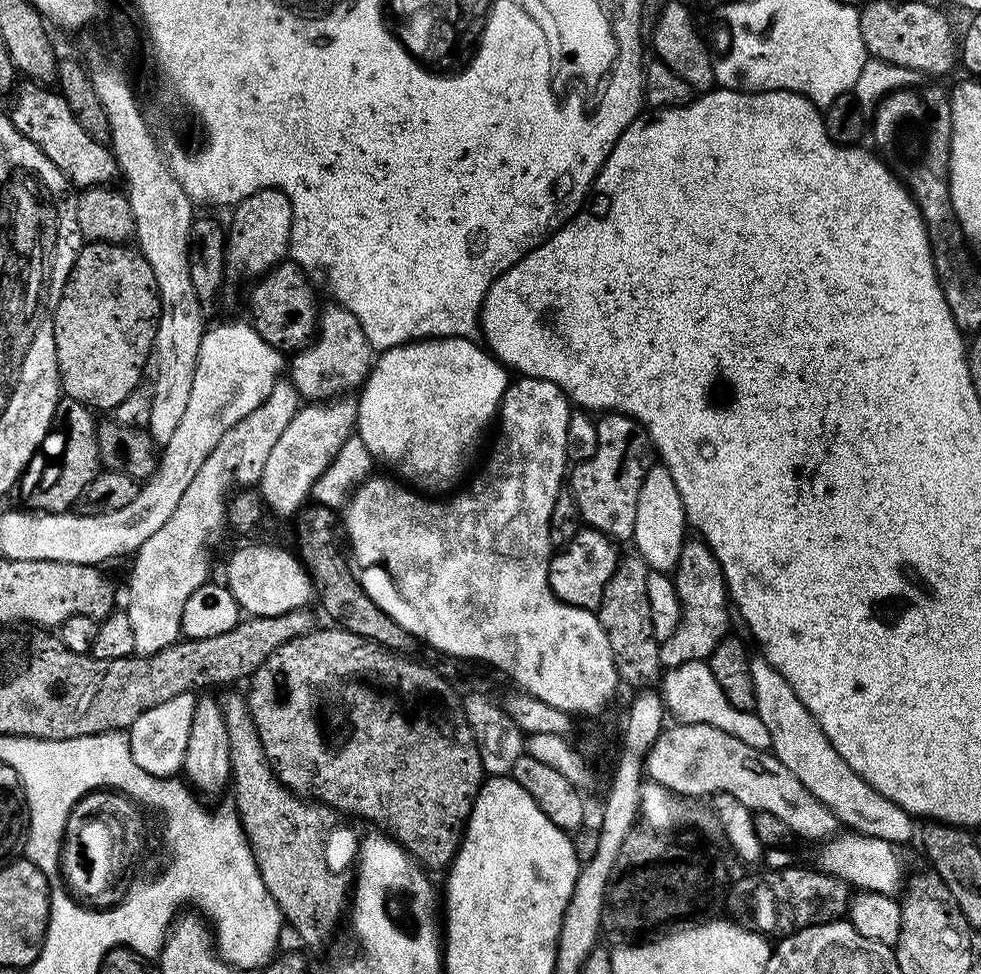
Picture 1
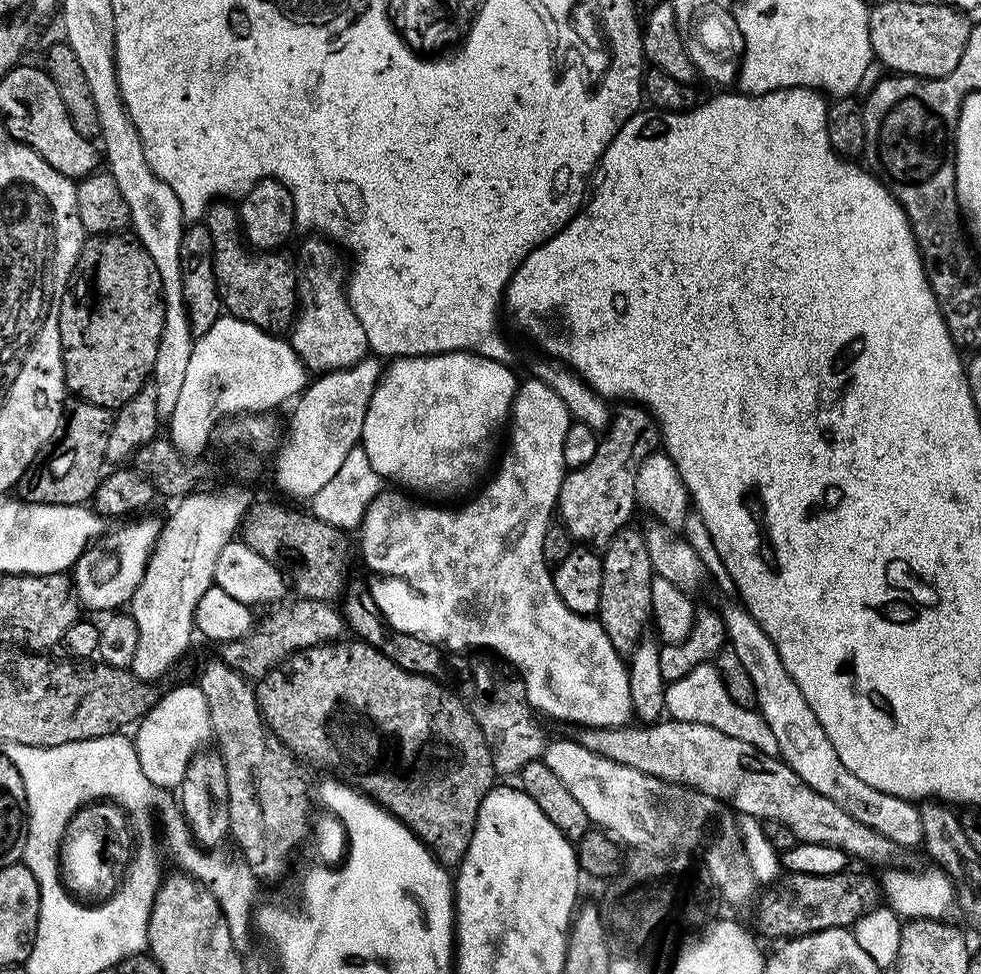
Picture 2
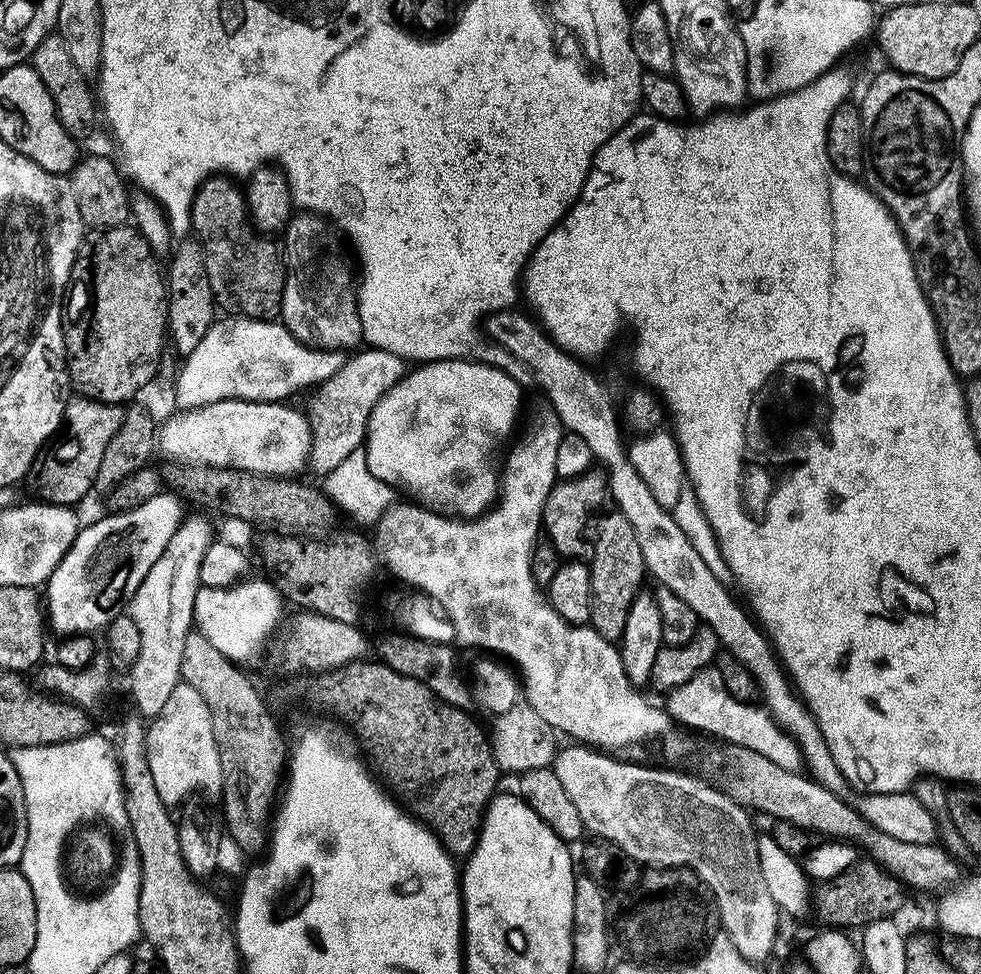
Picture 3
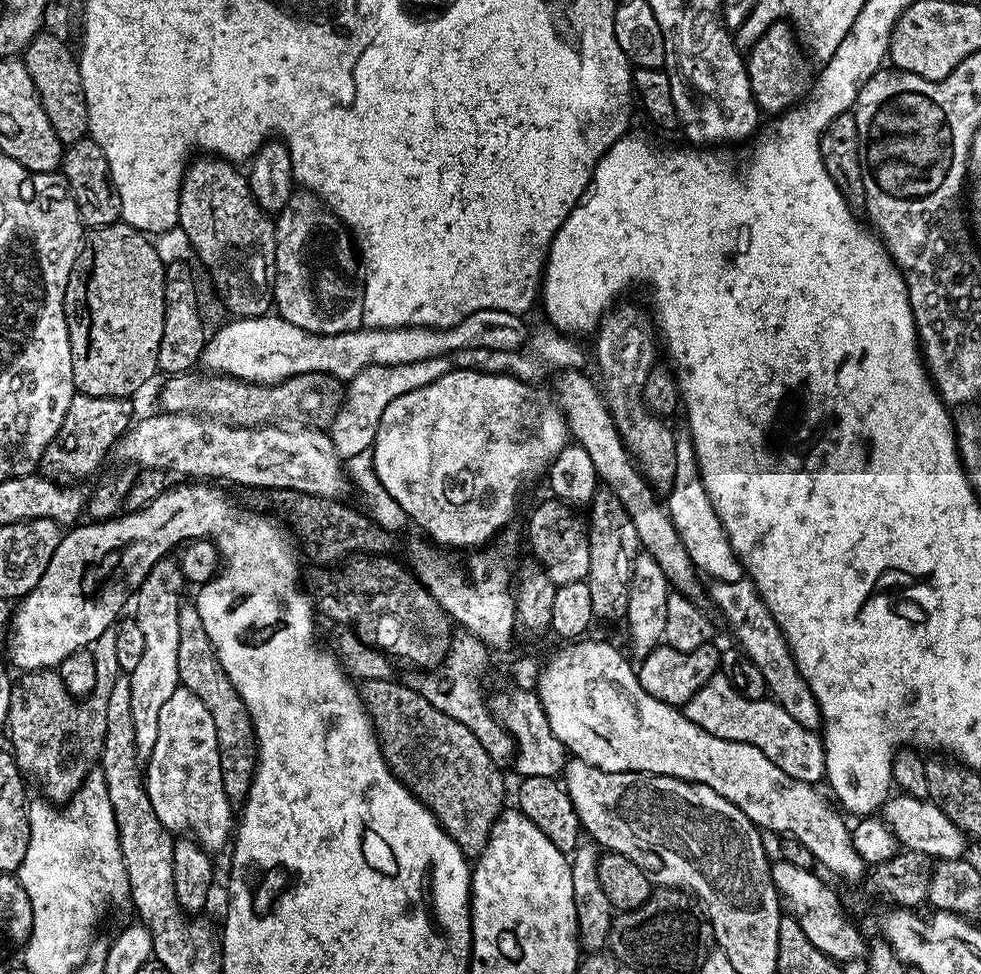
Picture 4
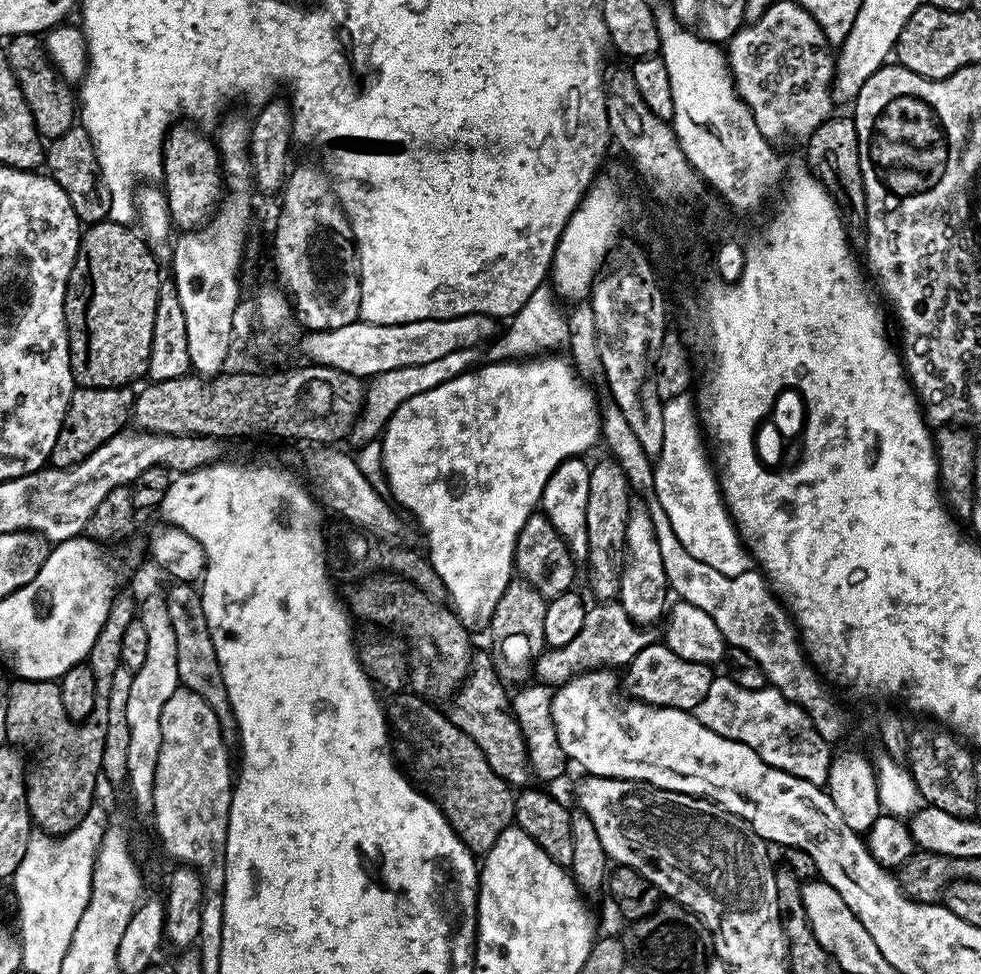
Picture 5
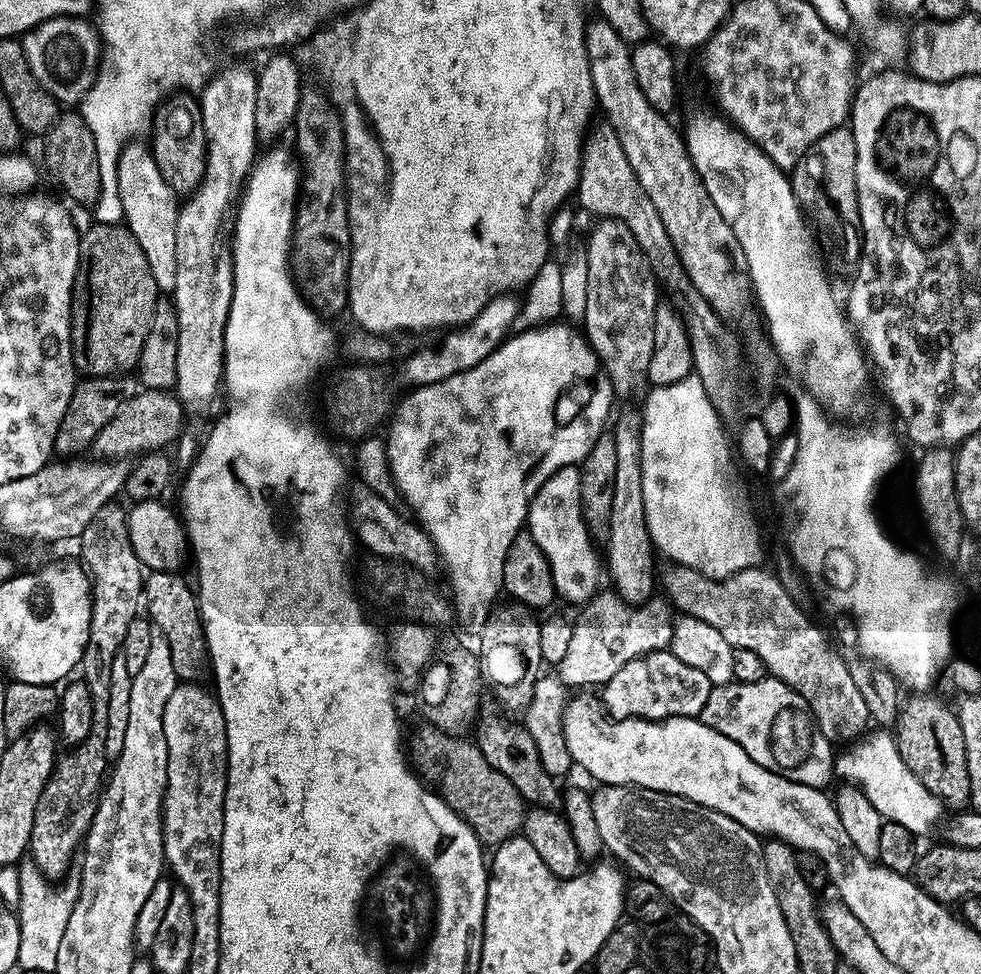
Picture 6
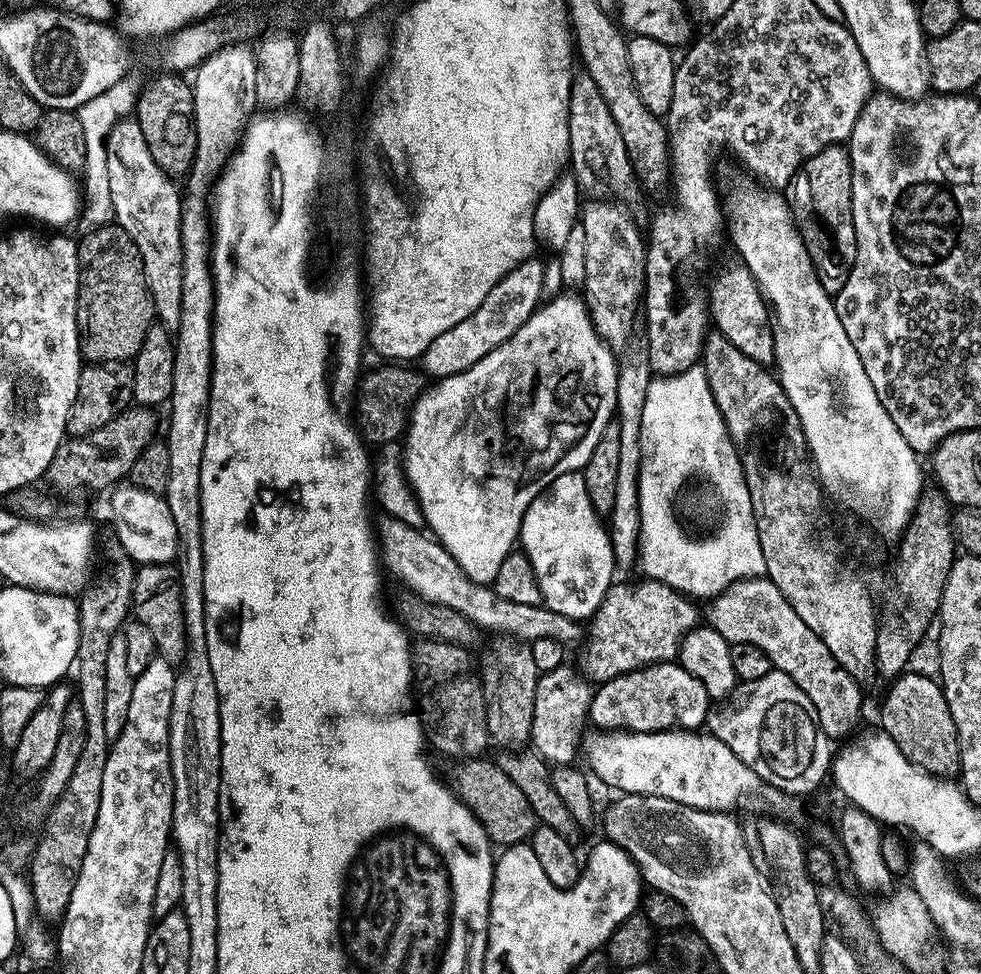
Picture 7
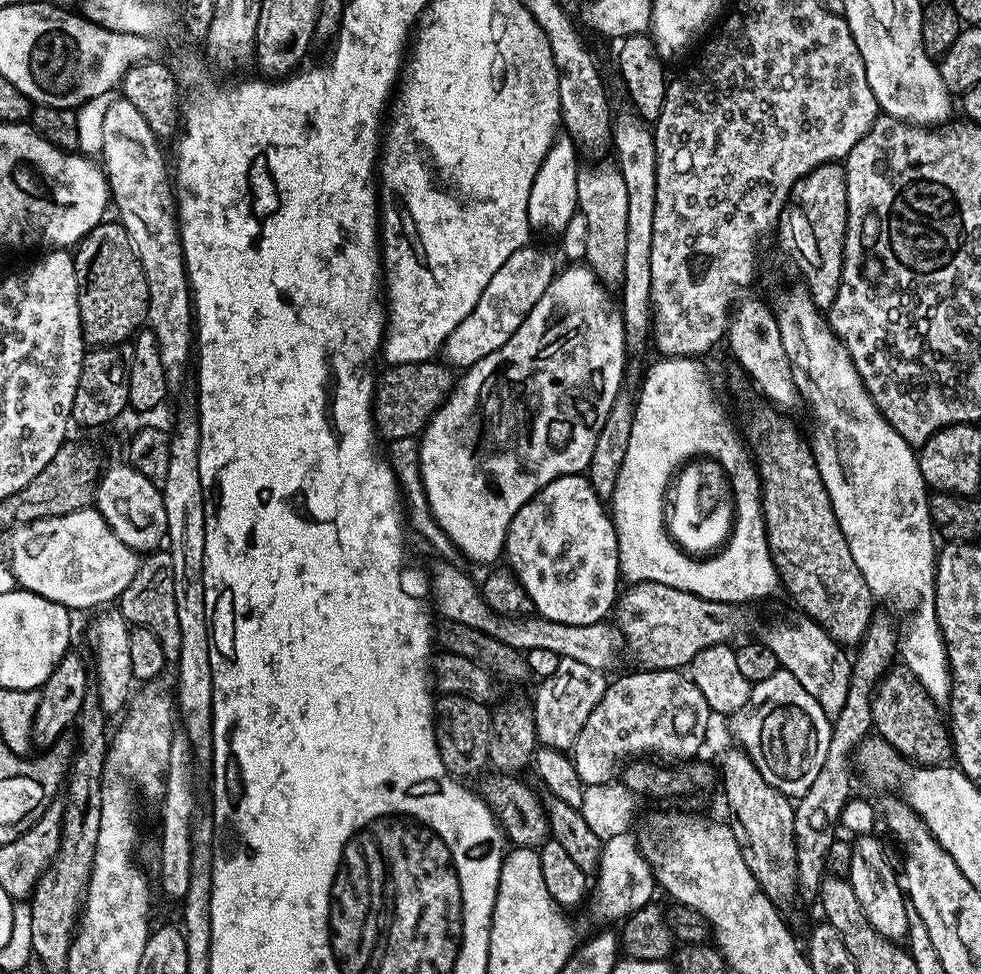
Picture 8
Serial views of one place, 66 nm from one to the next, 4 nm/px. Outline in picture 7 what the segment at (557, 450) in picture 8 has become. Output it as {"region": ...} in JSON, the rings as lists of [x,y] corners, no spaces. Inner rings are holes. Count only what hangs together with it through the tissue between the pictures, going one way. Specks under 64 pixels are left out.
{"region":[[[579,295],[576,296],[556,296],[549,304],[548,301],[541,303],[532,313],[532,317],[511,338],[502,342],[502,346],[490,350],[486,358],[474,362],[474,366],[458,374],[437,379],[433,388],[431,385],[420,395],[408,415],[408,427],[402,437],[403,467],[408,485],[415,492],[416,500],[420,504],[427,531],[439,540],[441,546],[452,555],[454,562],[458,562],[458,566],[462,566],[462,570],[476,584],[491,585],[495,581],[502,562],[517,543],[520,523],[530,502],[534,502],[536,495],[548,488],[554,478],[567,472],[581,471],[586,462],[590,462],[590,454],[594,454],[594,446],[598,446],[602,430],[606,430],[606,426],[613,423],[618,386],[618,356],[592,324],[587,303]]]}

